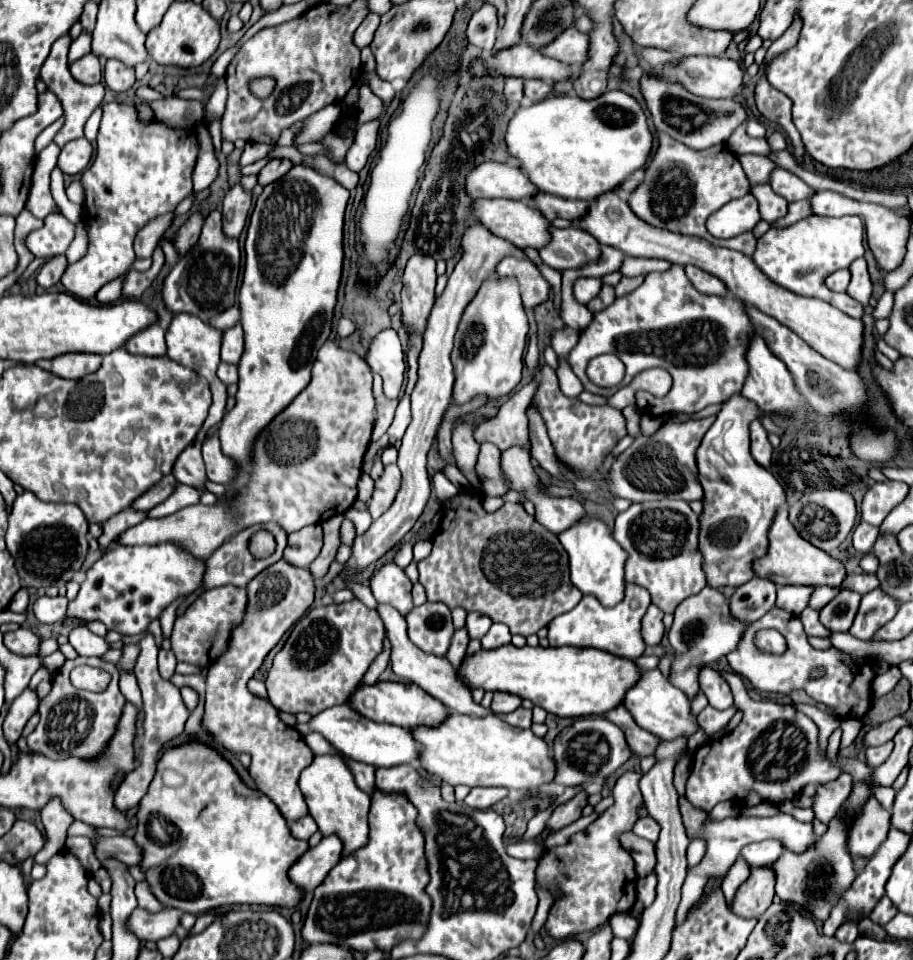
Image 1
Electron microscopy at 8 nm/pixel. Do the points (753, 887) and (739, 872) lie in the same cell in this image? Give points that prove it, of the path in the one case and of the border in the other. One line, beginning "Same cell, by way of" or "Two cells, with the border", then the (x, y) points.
Two cells, with the border (728, 906), (732, 903), (736, 890), (750, 877), (751, 868)

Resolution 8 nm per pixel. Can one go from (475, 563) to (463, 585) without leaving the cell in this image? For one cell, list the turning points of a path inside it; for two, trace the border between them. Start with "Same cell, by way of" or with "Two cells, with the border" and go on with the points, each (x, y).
Same cell, by way of (475, 577)

